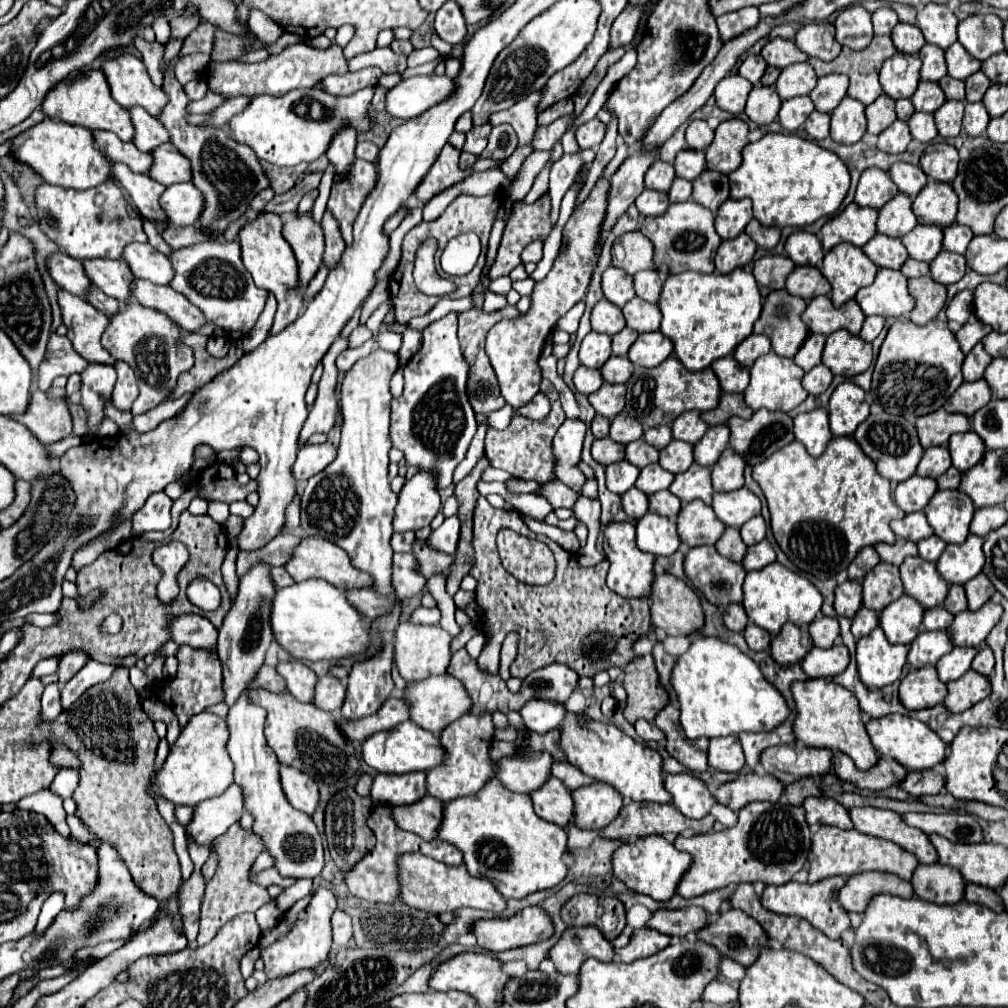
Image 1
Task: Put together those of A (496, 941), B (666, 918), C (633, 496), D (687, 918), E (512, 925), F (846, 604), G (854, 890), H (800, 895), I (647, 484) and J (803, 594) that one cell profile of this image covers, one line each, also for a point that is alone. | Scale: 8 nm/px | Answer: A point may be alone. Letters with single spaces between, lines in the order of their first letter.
A E
B D
C
F
G
H
I
J

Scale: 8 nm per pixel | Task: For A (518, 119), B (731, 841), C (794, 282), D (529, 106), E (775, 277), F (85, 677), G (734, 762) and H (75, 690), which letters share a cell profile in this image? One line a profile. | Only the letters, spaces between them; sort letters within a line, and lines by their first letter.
A D
B
C
E
F H
G

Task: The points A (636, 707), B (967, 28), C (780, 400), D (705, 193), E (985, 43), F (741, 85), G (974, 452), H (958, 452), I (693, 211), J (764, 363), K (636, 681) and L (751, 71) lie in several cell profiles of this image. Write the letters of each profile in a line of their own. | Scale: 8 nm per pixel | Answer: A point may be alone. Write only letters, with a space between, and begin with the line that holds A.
A K
B E
C J
D
F
G H
I
L

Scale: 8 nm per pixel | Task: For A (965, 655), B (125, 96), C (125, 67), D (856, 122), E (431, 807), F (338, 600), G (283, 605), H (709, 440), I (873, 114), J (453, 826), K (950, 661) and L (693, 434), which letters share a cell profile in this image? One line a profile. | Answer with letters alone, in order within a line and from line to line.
A K
B C
D
E
F G
H
I
J
L

